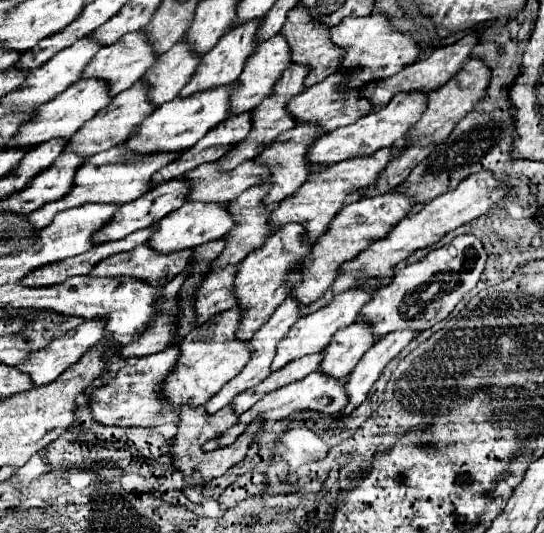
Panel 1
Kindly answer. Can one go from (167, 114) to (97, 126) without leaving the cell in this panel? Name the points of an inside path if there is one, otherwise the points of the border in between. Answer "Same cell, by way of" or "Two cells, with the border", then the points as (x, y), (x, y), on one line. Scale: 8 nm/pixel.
Two cells, with the border (126, 141), (135, 132), (136, 127), (139, 127), (140, 123), (143, 123), (144, 119), (147, 119), (148, 115), (155, 111), (155, 108)

